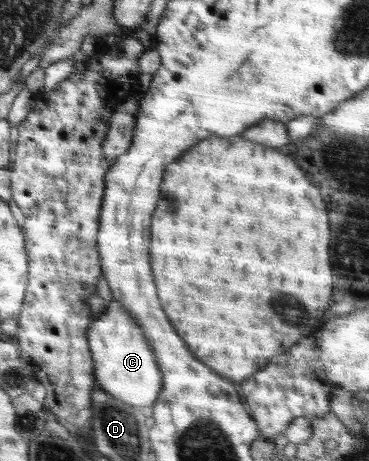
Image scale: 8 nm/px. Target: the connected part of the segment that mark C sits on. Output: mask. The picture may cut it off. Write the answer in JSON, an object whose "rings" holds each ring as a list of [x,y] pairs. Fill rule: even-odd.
{"rings":[[[113,299],[105,312],[99,318],[93,320],[88,329],[88,344],[91,348],[92,359],[95,361],[95,383],[98,383],[105,393],[118,399],[119,402],[141,409],[152,406],[156,402],[160,391],[163,389],[163,372],[157,364],[155,350],[153,350],[147,334],[136,322],[135,316],[131,316],[131,312],[124,307],[123,303]]]}

